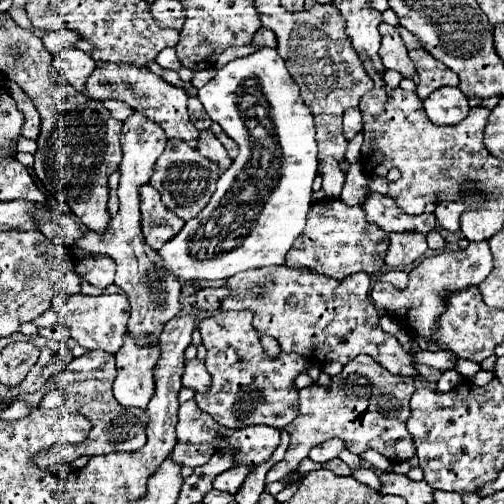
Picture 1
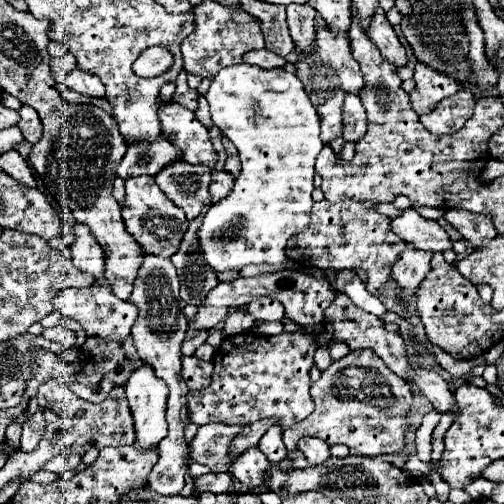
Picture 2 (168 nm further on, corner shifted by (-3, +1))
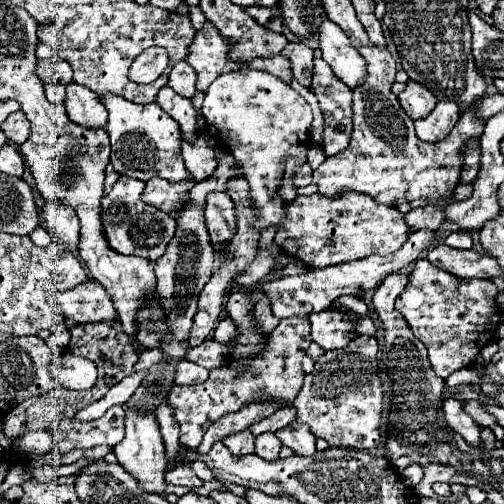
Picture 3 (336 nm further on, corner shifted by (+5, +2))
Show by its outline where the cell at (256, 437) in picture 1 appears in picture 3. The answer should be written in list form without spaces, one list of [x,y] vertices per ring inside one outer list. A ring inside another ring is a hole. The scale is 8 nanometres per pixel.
[[[264,432],[264,434],[256,436],[256,454],[260,458],[276,460],[280,448],[282,448],[282,444],[280,444],[280,440],[272,432]]]

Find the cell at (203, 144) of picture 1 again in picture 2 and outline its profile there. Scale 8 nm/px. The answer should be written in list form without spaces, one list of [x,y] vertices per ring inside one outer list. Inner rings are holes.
[[[212,171],[212,183],[210,183],[210,195],[212,195],[212,203],[218,203],[220,199],[224,199],[224,195],[228,195],[228,191],[232,191],[232,175],[228,171]]]

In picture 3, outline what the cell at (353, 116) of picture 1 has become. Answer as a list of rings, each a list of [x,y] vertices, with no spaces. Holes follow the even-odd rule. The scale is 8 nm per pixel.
[[[314,60],[312,92],[316,94],[324,114],[324,152],[338,154],[350,144],[352,134],[352,90],[336,78],[332,68],[322,60]]]

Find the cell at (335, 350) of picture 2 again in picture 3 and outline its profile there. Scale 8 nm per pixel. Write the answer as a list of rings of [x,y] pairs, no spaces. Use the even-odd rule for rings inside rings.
[[[324,310],[320,314],[312,314],[312,340],[322,346],[326,352],[344,348],[352,336],[352,322],[338,310]]]

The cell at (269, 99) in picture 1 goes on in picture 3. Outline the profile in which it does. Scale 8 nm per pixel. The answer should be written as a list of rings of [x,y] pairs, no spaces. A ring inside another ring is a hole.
[[[240,68],[236,72],[220,74],[210,84],[202,114],[206,118],[208,134],[238,160],[250,184],[250,202],[256,214],[254,228],[258,232],[270,226],[280,228],[288,204],[298,194],[276,190],[298,190],[294,174],[306,162],[310,150],[310,104],[284,80],[262,70]]]

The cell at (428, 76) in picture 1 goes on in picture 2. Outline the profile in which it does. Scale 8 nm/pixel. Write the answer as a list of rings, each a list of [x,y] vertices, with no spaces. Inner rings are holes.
[[[416,63],[414,81],[416,87],[410,93],[410,105],[418,115],[432,111],[442,99],[454,95],[460,89],[454,79],[426,67],[424,63]]]

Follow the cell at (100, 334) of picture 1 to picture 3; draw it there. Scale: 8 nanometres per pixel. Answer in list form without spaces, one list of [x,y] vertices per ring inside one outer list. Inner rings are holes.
[[[94,280],[84,282],[68,292],[62,292],[58,296],[58,304],[64,312],[64,318],[72,320],[76,324],[104,322],[104,320],[118,318],[118,312],[112,304],[112,298]]]

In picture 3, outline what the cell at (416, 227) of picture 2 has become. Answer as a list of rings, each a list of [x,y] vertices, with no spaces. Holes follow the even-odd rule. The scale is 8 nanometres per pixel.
[[[436,244],[426,252],[426,258],[436,266],[460,278],[494,278],[500,276],[496,260],[476,250],[458,250],[446,244]]]

